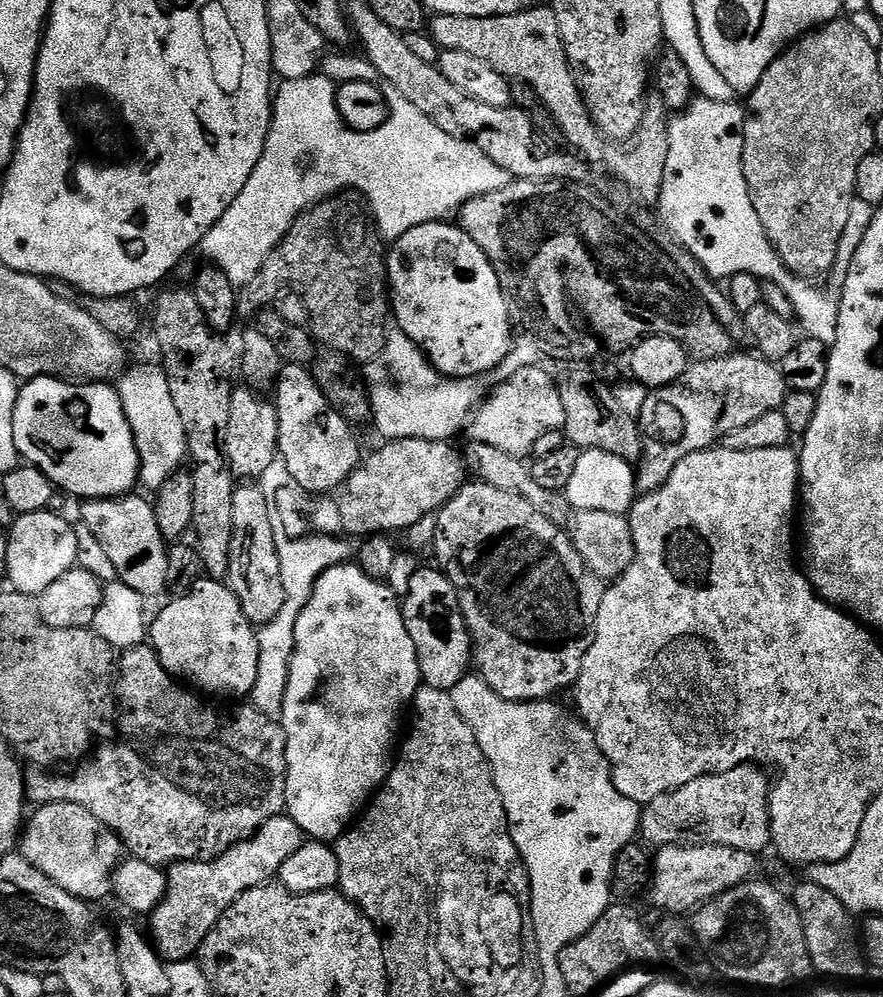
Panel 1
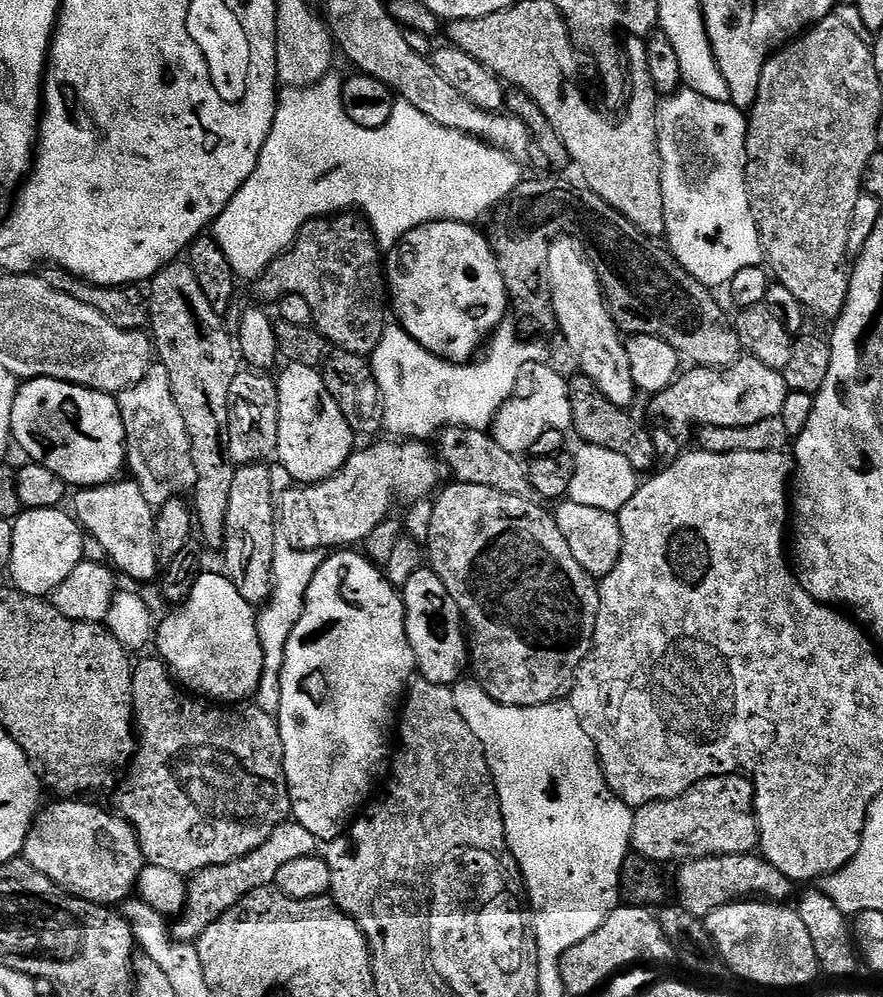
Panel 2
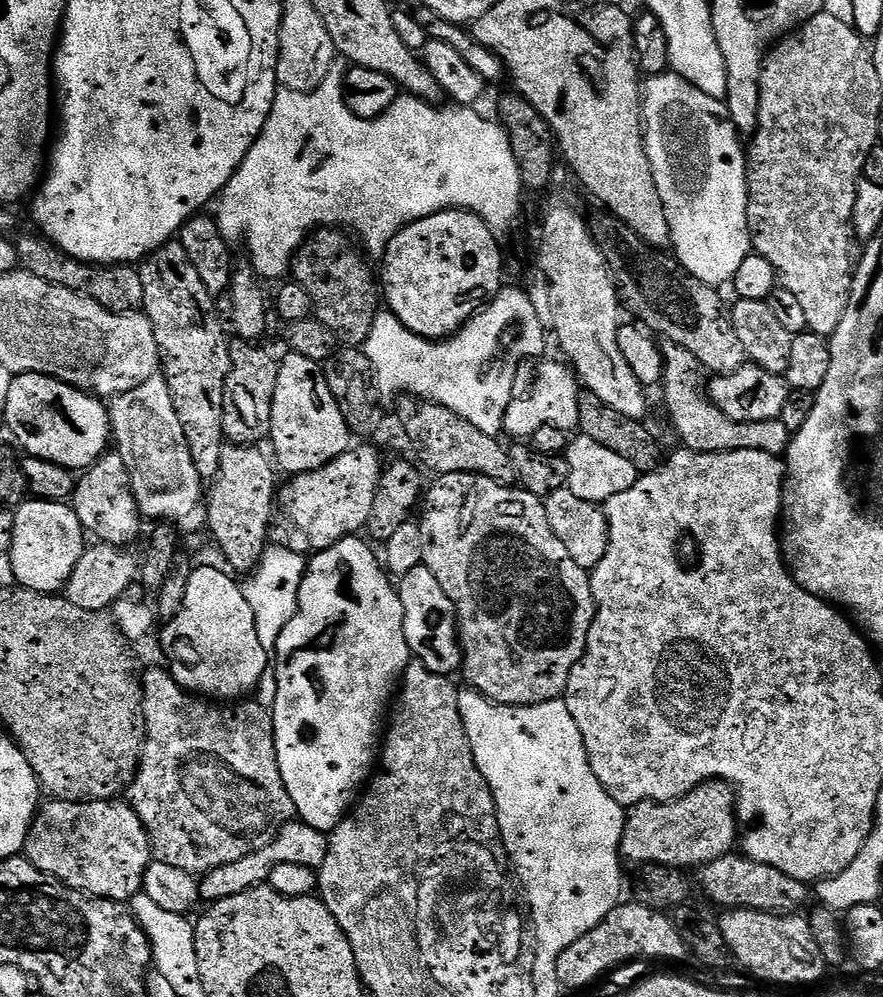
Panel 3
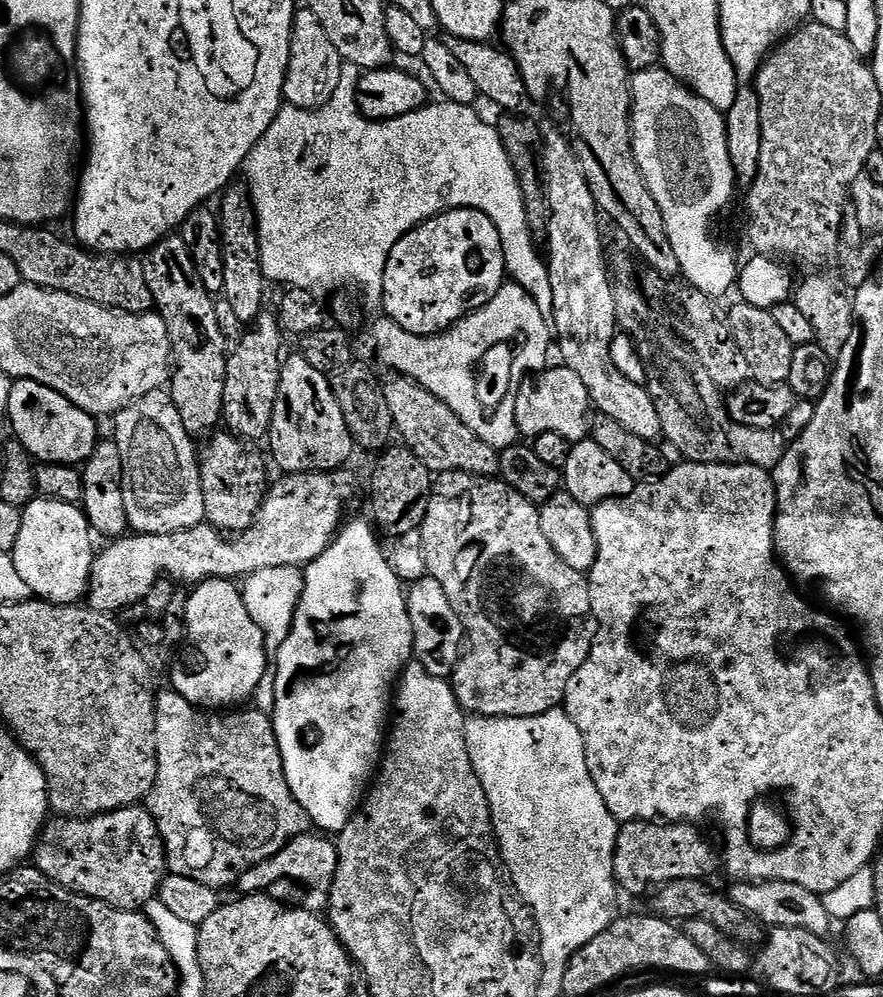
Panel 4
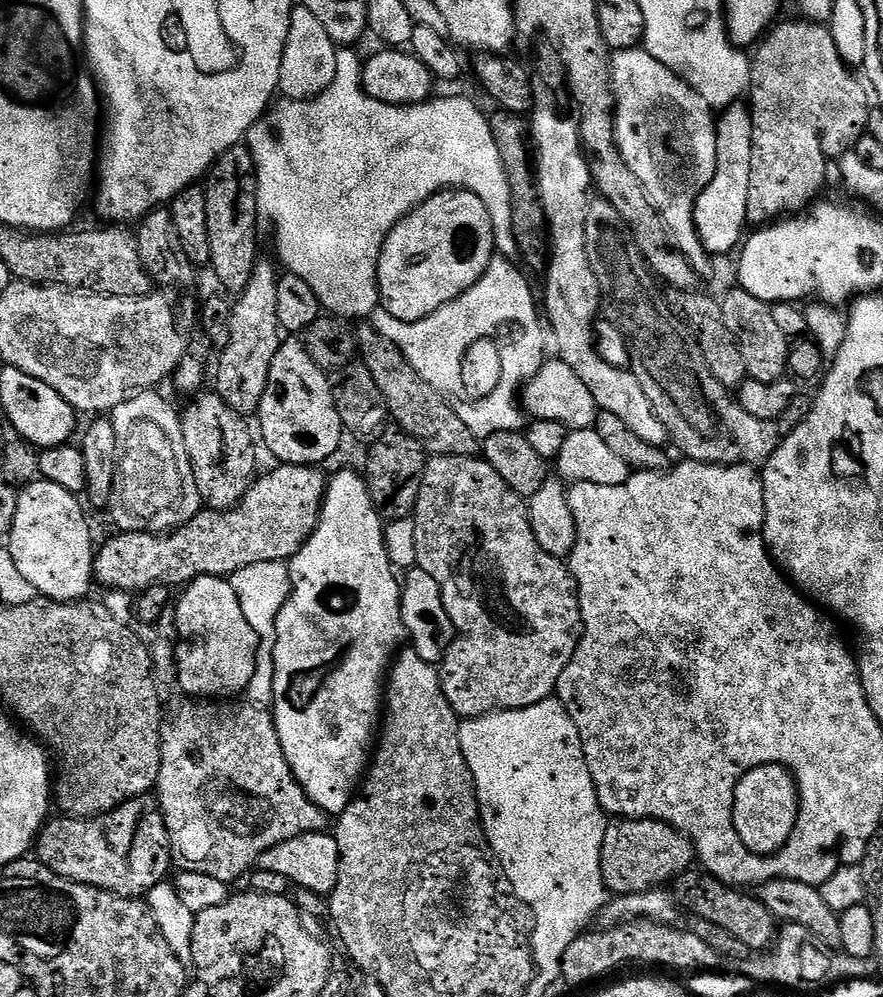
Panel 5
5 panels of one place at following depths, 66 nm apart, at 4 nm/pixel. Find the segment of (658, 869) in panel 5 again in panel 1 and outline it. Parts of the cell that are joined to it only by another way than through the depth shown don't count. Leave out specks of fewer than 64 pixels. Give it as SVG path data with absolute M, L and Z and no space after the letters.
M753 763L740 764L713 776L694 778L681 788L654 798L642 808L639 831L645 836L643 839L649 845L660 846L666 840L664 832L681 832L684 838L760 854L772 839L768 817L770 780L760 772L763 771Z

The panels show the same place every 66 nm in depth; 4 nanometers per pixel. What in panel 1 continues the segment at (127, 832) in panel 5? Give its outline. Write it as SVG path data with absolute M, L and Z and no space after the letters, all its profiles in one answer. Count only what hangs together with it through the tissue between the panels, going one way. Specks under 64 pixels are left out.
M77 803L43 804L33 812L18 842L19 855L71 896L89 902L110 896L114 890L112 876L124 856L124 847L117 835Z

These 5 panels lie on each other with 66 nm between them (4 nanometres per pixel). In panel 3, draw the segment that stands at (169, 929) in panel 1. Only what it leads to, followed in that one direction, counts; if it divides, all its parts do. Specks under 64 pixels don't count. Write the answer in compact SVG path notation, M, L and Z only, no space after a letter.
M292 821L279 832L274 842L270 846L264 847L262 851L255 852L244 860L239 860L238 863L214 868L207 873L200 884L200 895L205 901L215 902L234 897L238 893L251 891L254 887L261 885L258 883L262 880L267 881L275 867L285 864L295 864L318 870L323 867L324 861L328 859L329 847L330 844L325 833L314 830L313 827L303 821Z

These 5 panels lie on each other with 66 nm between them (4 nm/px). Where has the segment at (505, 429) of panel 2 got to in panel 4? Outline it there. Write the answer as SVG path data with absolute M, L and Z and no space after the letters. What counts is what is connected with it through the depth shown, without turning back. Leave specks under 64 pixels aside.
M559 367L541 371L536 384L521 383L516 393L516 431L521 437L535 438L547 432L557 432L573 442L589 439L590 401L586 386L582 386L582 378L578 378L574 370Z

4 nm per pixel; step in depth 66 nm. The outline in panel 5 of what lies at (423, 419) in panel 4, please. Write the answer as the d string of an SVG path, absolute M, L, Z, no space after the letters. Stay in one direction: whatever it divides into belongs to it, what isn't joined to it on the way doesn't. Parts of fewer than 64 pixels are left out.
M363 323L359 325L358 332L354 334L357 341L357 347L364 350L366 347L366 364L365 369L371 373L375 380L375 384L382 390L383 396L388 404L389 415L393 417L394 422L405 431L407 437L417 440L425 448L425 451L433 457L456 457L458 459L469 459L477 457L482 450L479 437L473 434L468 426L457 416L457 412L453 403L447 397L441 395L440 392L434 390L432 386L412 366L409 360L405 358L397 348L397 344L390 339L381 336L375 331L375 327L371 323Z

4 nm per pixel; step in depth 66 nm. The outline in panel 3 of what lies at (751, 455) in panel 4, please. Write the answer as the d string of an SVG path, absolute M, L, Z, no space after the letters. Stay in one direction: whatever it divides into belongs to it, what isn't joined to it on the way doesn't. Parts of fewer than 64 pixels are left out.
M668 346L664 353L664 404L668 407L668 416L672 419L672 428L689 452L742 452L754 450L771 456L783 457L788 451L790 433L779 420L767 420L761 424L736 424L712 403L706 391L705 373L700 363L685 348Z

